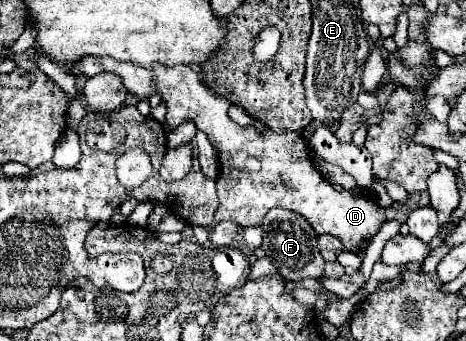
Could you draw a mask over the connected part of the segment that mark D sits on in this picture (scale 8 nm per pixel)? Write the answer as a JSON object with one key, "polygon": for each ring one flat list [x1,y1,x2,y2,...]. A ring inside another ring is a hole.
{"polygon":[[154,66,152,68,152,84,156,88,156,92,162,96,164,104,166,104,166,118,164,118,164,126,174,130,178,124,182,124,184,120,194,120,198,130,202,130,212,146,218,152,220,158,220,176,216,180,216,188,218,188,218,212,214,214,214,222,222,222,222,220,232,220,238,226,246,228,246,226,260,226,262,218,266,216,268,210,272,208,286,208,292,212,302,214,310,226,314,228,314,232,318,236,322,234,330,234,336,236,342,246,352,252,352,254,362,254,366,244,372,240,372,236,376,236,382,228,382,224,386,222,386,214,376,206,376,202,370,198,370,192,366,192,364,188,356,186,354,190,334,190,334,186,320,174,320,170,314,166,312,162,312,154,310,148,306,144,306,140,302,136,298,136,296,132,286,132,286,134,276,134,272,130,266,130,264,136,260,136,254,126,248,128,240,128,238,124,234,124,228,118,228,100,222,98,220,94,216,94,214,90,206,88,198,74,190,68,190,66]]}

